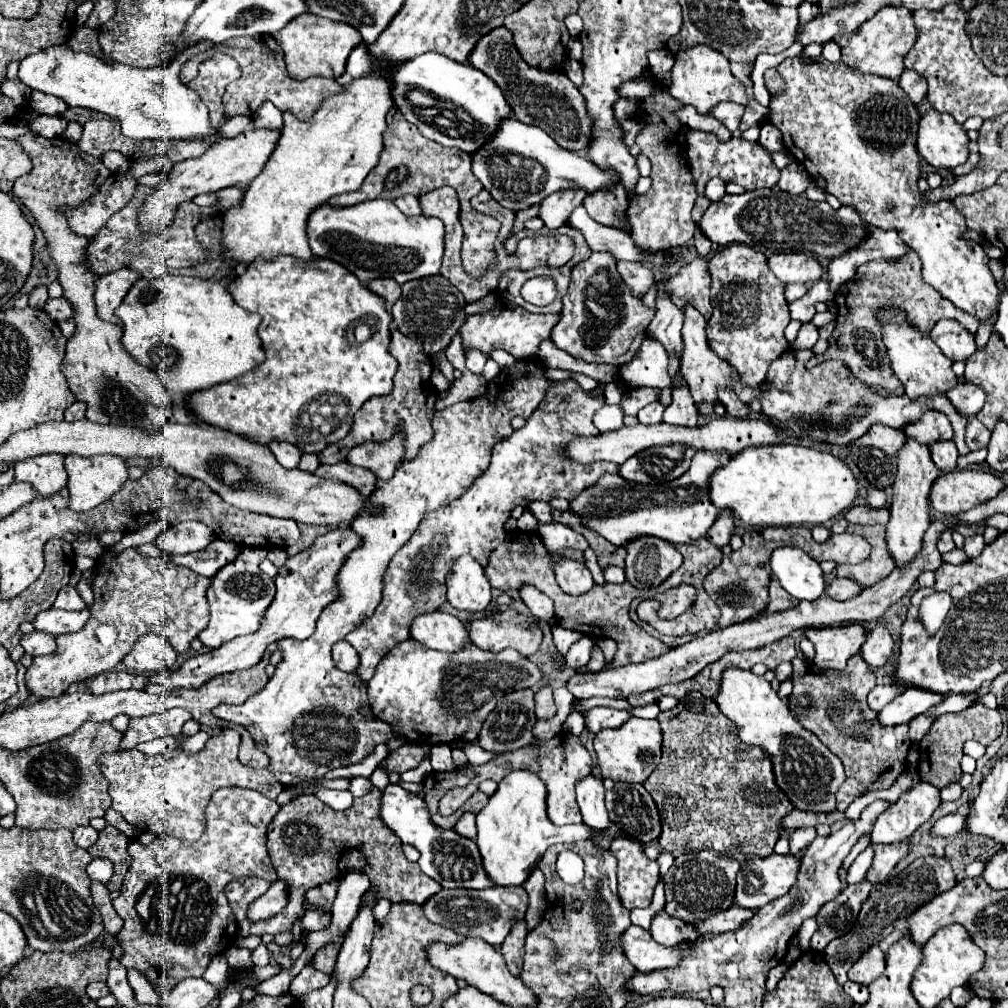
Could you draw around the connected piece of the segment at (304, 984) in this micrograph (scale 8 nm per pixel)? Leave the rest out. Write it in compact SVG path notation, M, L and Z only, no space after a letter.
M308 961L308 963L304 965L304 969L292 979L288 993L290 993L292 997L300 999L302 995L306 995L306 993L310 993L310 991L314 991L314 989L326 987L328 983L330 983L330 975L318 971L318 969L314 967L314 963Z

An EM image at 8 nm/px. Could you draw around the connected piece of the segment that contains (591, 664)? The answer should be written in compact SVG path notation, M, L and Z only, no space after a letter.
M594 647L594 651L592 651L592 659L588 661L588 669L590 669L590 673L602 671L604 665L606 665L606 663L604 663L604 655L602 655L600 647Z

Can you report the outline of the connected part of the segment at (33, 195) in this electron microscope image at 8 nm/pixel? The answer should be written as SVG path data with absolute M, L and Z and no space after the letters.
M34 131L18 137L16 143L24 149L24 153L32 161L32 171L18 177L14 181L12 195L16 195L34 215L40 229L46 237L46 249L52 261L58 267L58 281L64 289L64 299L74 309L76 331L66 343L66 359L64 359L64 373L68 379L68 387L78 401L88 405L86 417L94 423L108 423L108 425L130 425L140 427L146 431L158 431L164 423L174 423L172 419L172 403L170 397L158 379L156 373L138 365L122 347L122 327L102 321L96 315L94 307L94 293L96 293L96 279L98 275L90 271L86 265L88 261L88 247L90 237L76 235L66 217L66 207L80 207L86 199L98 193L100 183L108 179L110 171L104 163L92 155L78 149L76 143L70 143L64 137L40 137Z

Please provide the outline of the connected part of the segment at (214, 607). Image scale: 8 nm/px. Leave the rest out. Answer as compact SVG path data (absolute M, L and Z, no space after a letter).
M244 547L240 559L234 559L228 563L228 567L222 567L222 571L212 577L212 585L206 593L210 603L210 623L198 633L198 639L206 647L216 649L226 641L248 635L260 627L260 619L274 599L274 581L260 571L260 561L266 559L266 555L268 551L262 547Z

